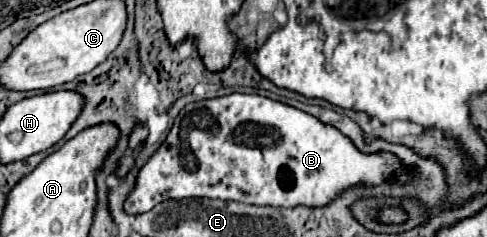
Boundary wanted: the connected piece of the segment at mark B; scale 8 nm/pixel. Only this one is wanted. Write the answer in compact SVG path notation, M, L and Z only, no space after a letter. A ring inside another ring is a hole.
M233 92L229 96L187 104L179 112L161 148L141 168L135 190L125 200L125 212L141 214L151 210L155 204L171 198L221 198L275 208L321 208L331 204L341 192L349 188L373 188L381 182L407 184L413 176L415 170L405 166L393 152L365 154L335 126L325 124L303 110L259 94Z

